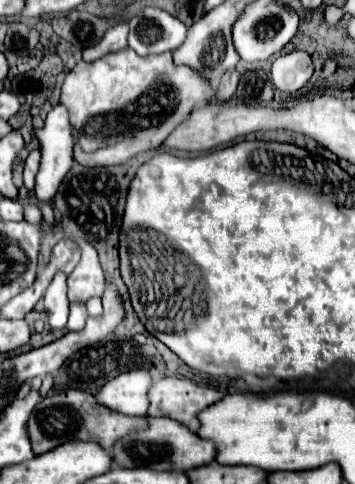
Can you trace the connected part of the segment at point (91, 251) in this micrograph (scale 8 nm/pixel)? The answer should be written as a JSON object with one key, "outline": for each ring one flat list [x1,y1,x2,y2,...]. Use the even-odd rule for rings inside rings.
{"outline":[[80,241,76,243,82,249,82,259,78,267,72,271,72,283,70,283,68,295,70,295,70,301,76,301,76,297,88,301,90,297,104,293,104,287,106,287,104,273,98,263,96,249,90,243,80,243]]}

